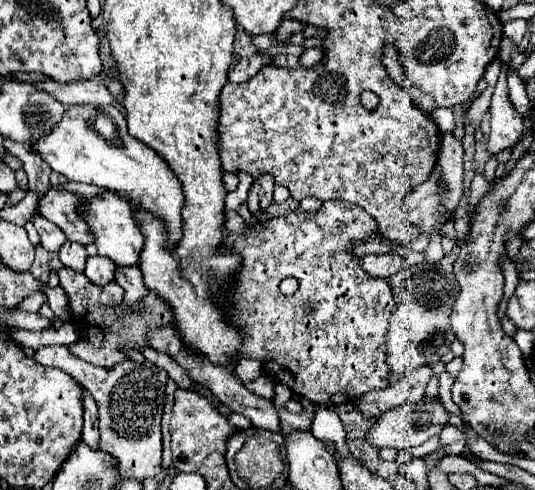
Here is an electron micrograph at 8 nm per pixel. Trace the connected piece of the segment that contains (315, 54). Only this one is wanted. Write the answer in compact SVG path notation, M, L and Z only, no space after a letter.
M308 48L308 50L304 50L304 54L300 56L300 64L306 66L306 68L312 68L314 64L322 62L322 58L324 58L324 52L322 52L320 48Z

